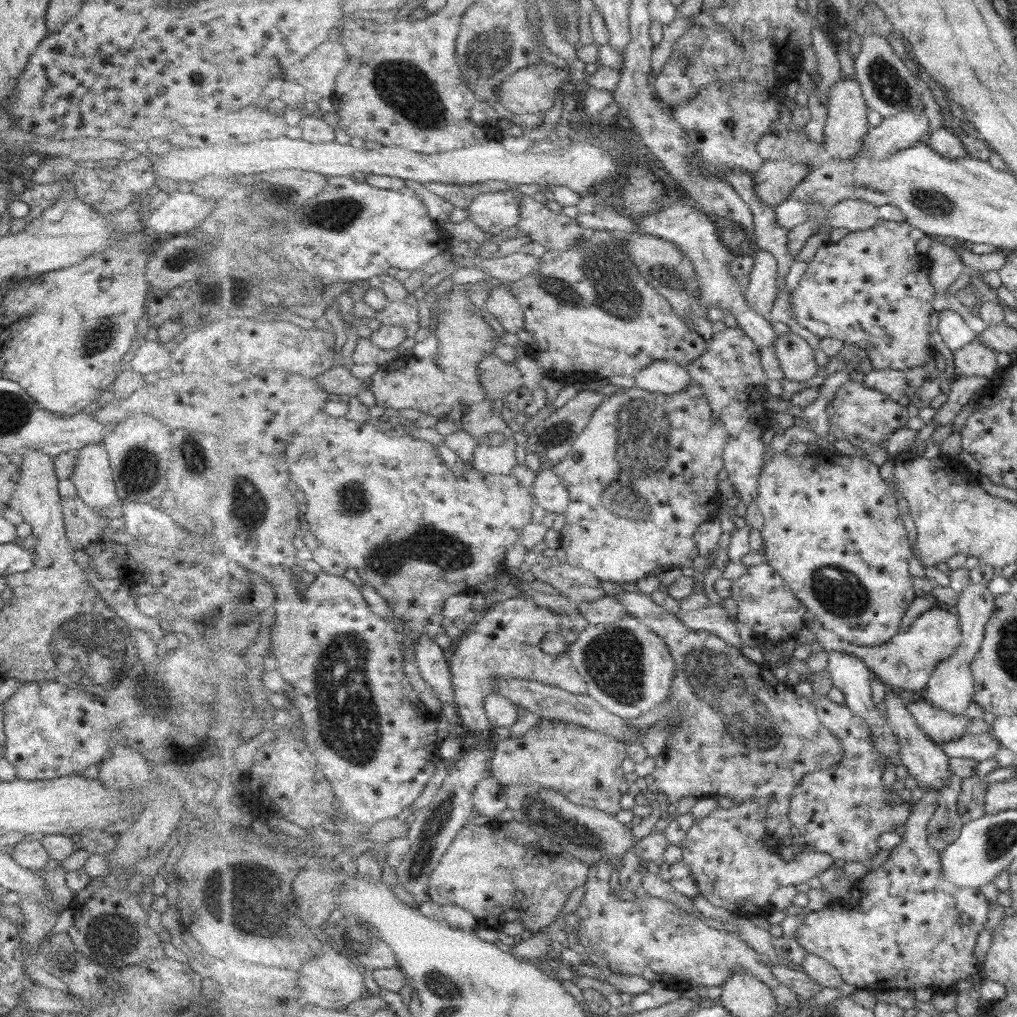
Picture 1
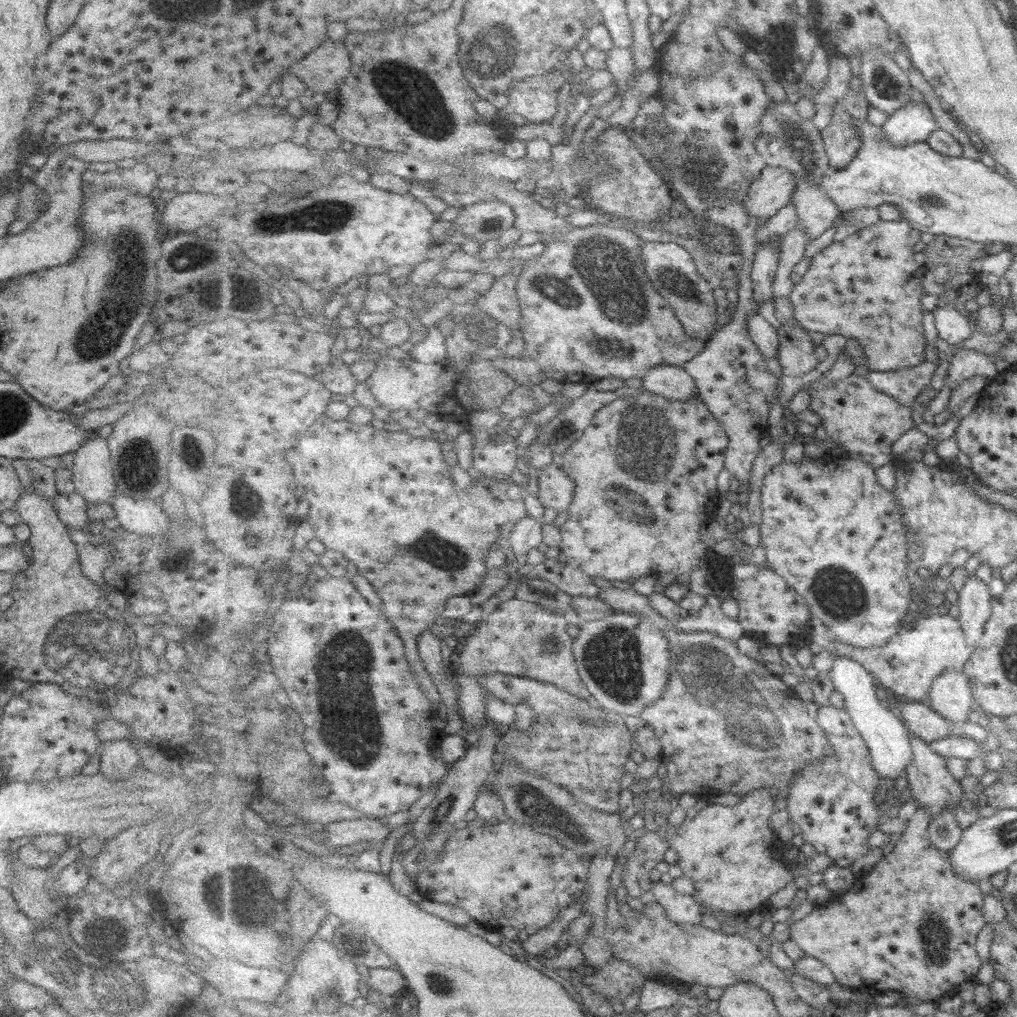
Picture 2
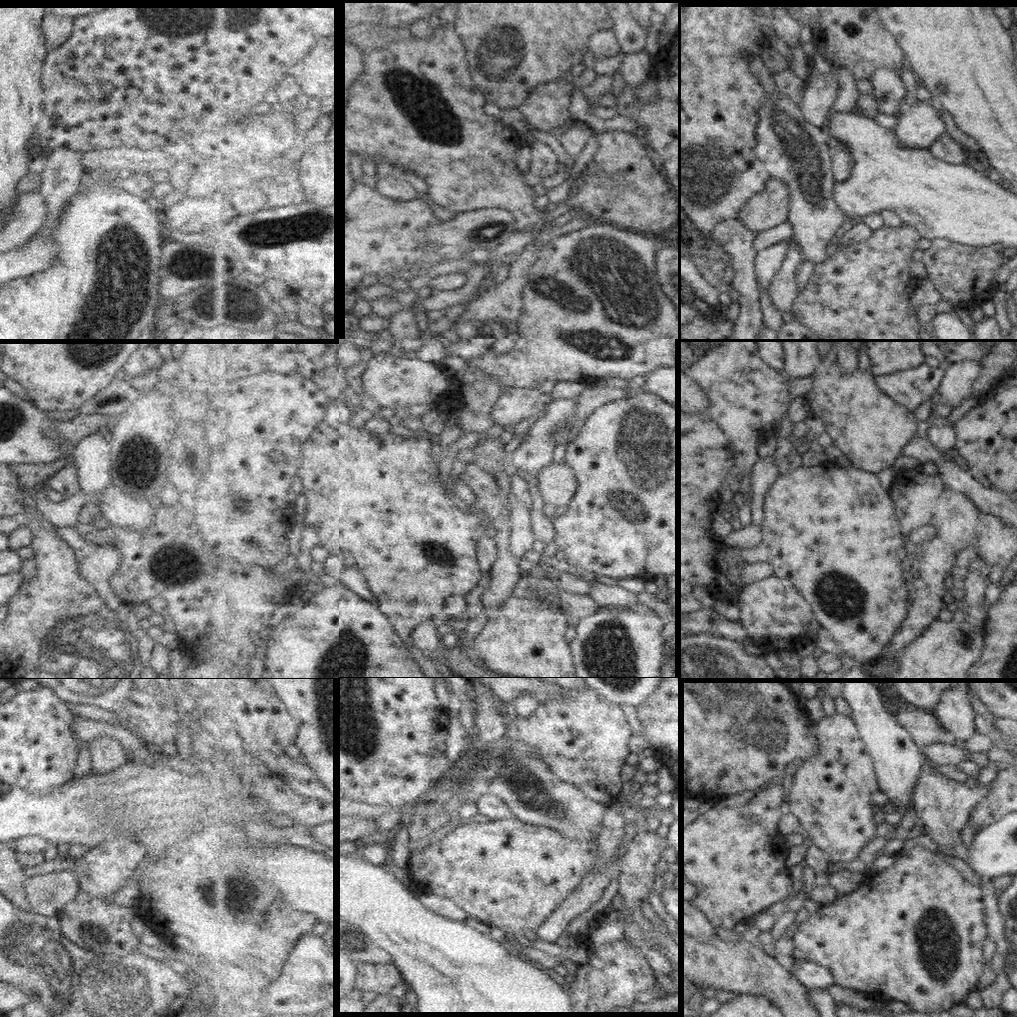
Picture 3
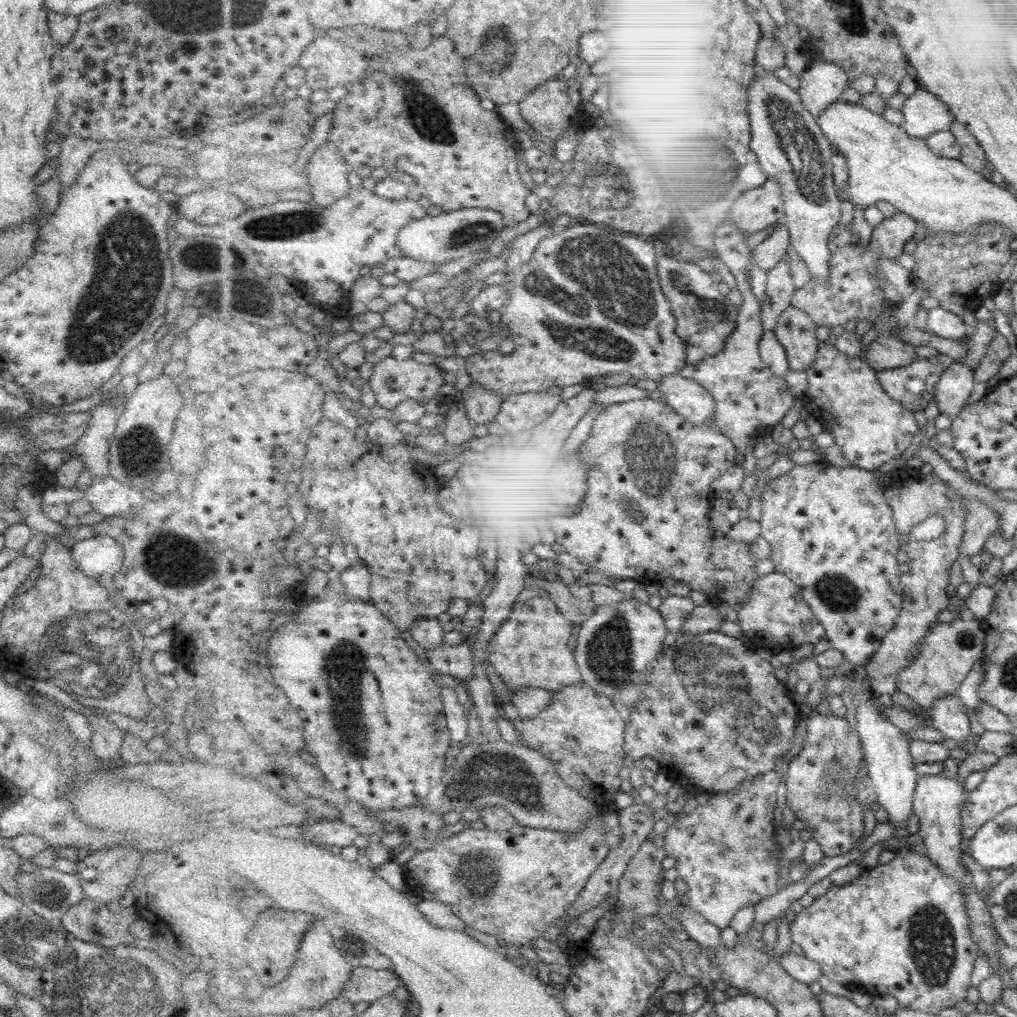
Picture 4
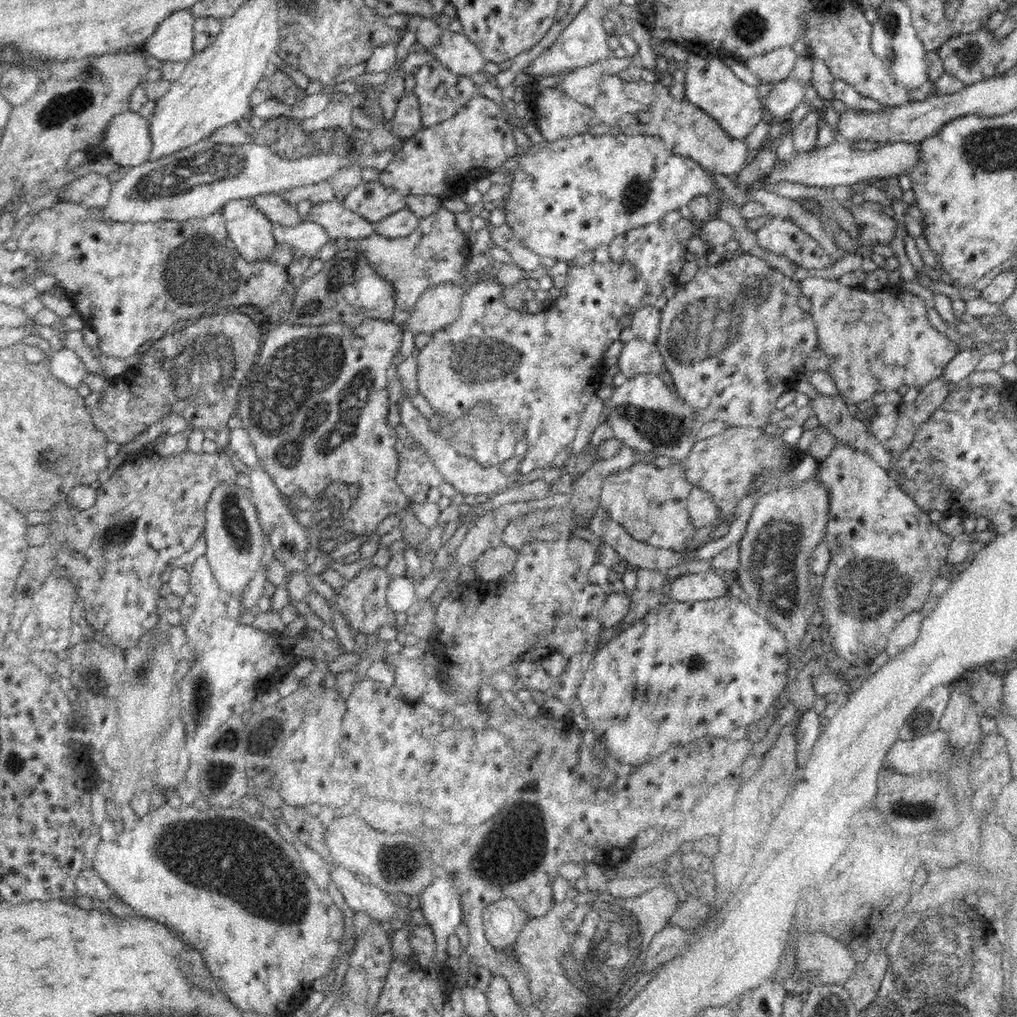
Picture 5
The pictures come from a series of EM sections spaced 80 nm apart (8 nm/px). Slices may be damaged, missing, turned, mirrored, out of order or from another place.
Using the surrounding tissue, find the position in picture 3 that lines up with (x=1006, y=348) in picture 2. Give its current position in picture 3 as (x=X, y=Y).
(x=1008, y=351)

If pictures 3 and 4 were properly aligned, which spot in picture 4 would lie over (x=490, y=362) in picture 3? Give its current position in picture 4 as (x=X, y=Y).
(x=494, y=364)

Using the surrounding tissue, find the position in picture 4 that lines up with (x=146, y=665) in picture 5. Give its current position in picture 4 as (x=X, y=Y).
(x=305, y=170)

